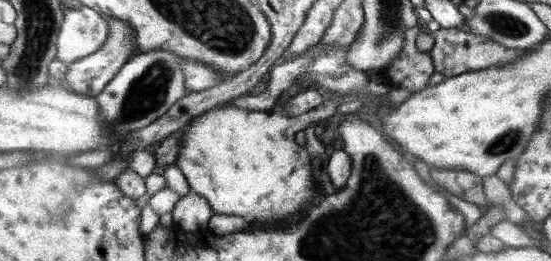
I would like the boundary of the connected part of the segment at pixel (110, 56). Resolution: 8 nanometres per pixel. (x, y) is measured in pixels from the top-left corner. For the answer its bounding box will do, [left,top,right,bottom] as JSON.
[66,17,138,97]

